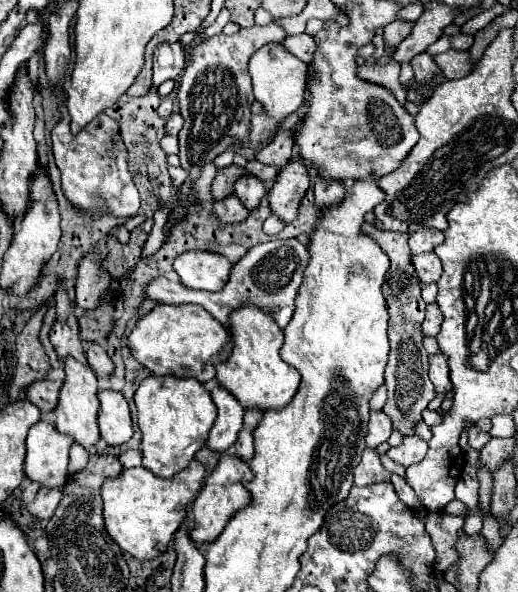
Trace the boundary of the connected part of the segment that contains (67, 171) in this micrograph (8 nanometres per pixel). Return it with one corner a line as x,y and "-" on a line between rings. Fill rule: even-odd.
65,103
59,105
59,115
61,119
51,131
53,157
61,171
61,187
71,207
81,215
93,217
137,215
141,199
129,173
127,147
121,143
117,121
105,113
99,113
99,119
93,119
77,135
73,135
69,131
69,113

